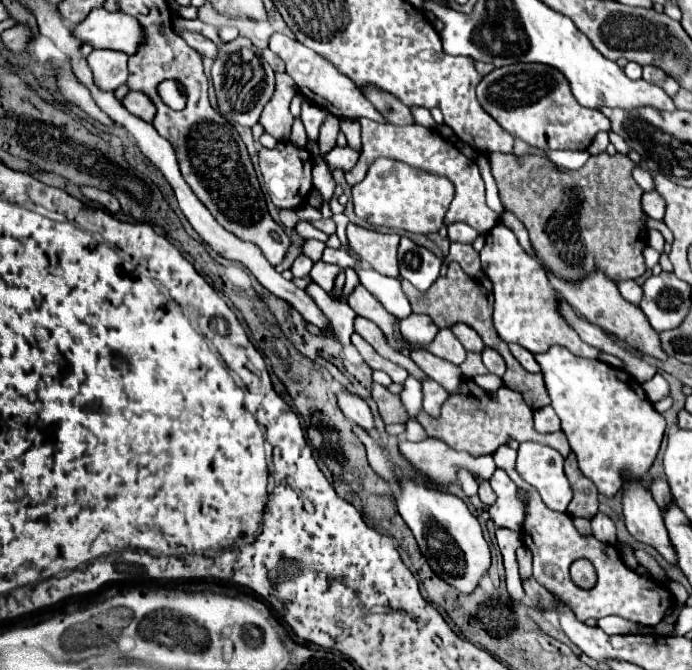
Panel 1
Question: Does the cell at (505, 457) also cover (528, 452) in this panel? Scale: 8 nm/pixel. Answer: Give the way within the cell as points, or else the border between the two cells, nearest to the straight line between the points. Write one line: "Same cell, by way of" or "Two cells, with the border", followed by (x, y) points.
Two cells, with the border (516, 451), (515, 469), (517, 473), (539, 492), (539, 495), (549, 509), (560, 511), (561, 513), (566, 512)

